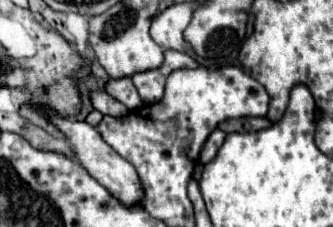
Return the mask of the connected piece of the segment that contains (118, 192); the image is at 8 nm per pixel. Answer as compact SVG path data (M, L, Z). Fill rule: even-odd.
M50 115L54 125L70 139L70 143L74 145L74 153L76 153L76 159L78 163L88 169L88 173L100 183L104 185L124 207L138 207L142 205L142 199L144 199L144 187L140 183L140 177L136 173L136 169L126 161L122 159L104 139L102 135L90 127L86 121L76 121L76 119L62 119L58 115Z

